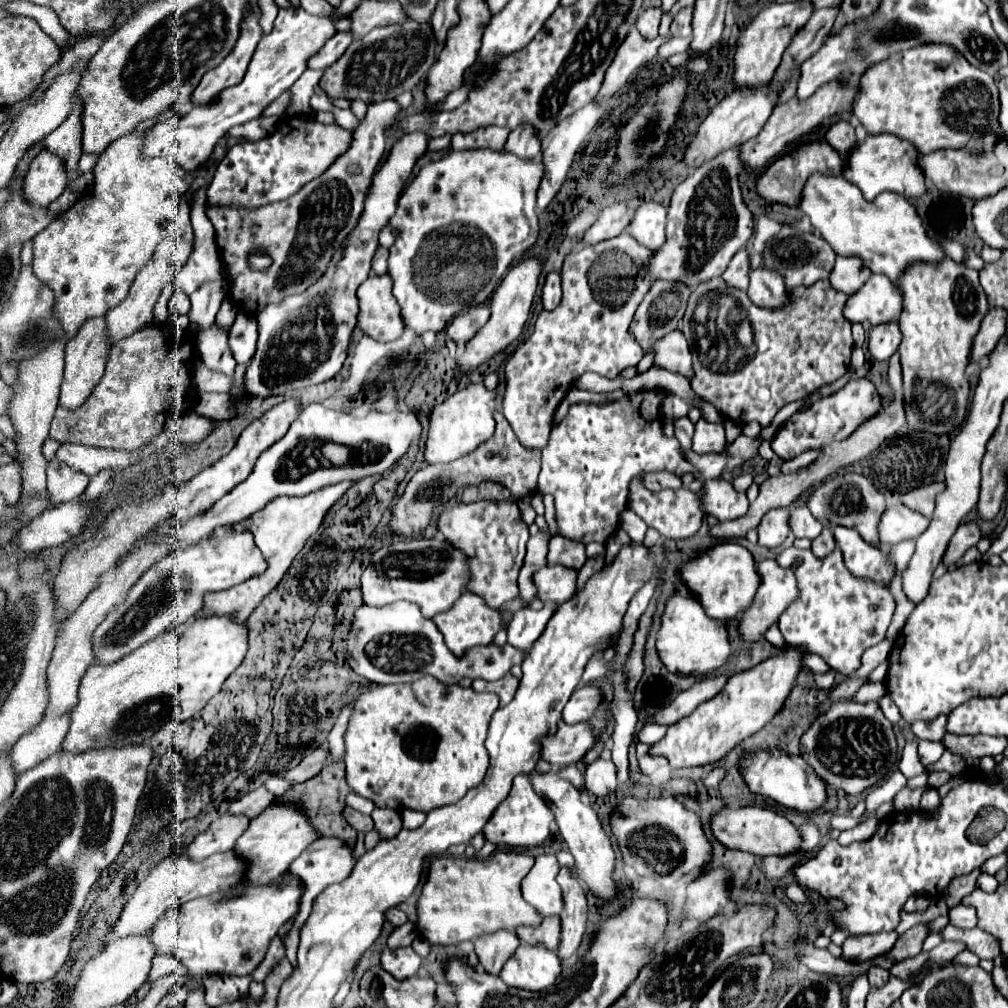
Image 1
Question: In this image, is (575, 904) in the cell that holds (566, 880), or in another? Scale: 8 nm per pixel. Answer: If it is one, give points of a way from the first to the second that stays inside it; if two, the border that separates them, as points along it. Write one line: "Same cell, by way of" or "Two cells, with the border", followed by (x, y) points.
Same cell, by way of (573, 892)

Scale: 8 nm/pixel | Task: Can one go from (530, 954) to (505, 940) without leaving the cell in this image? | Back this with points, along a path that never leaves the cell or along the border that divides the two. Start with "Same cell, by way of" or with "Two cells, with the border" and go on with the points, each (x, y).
Two cells, with the border (499, 976), (500, 970), (503, 970), (504, 964), (507, 963), (507, 961), (513, 956), (513, 953), (515, 953), (515, 951), (520, 947), (521, 943)

